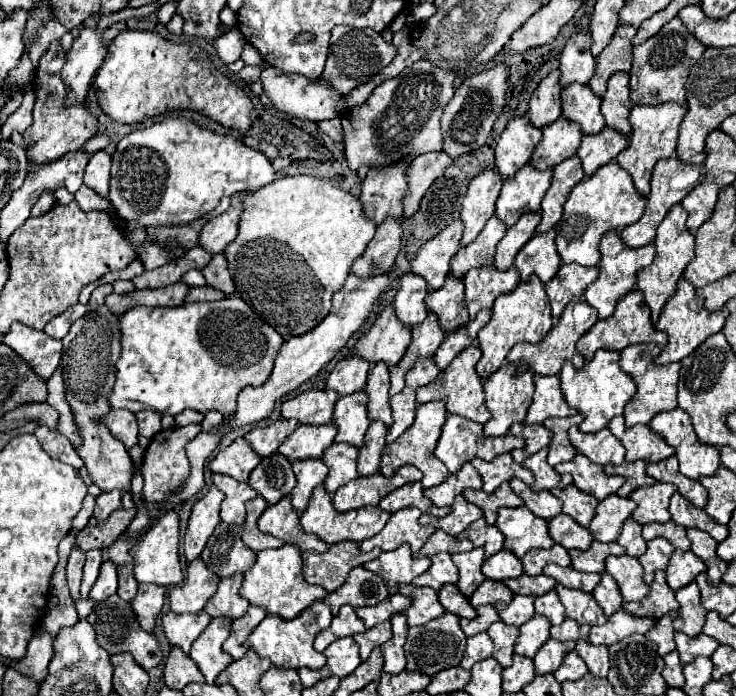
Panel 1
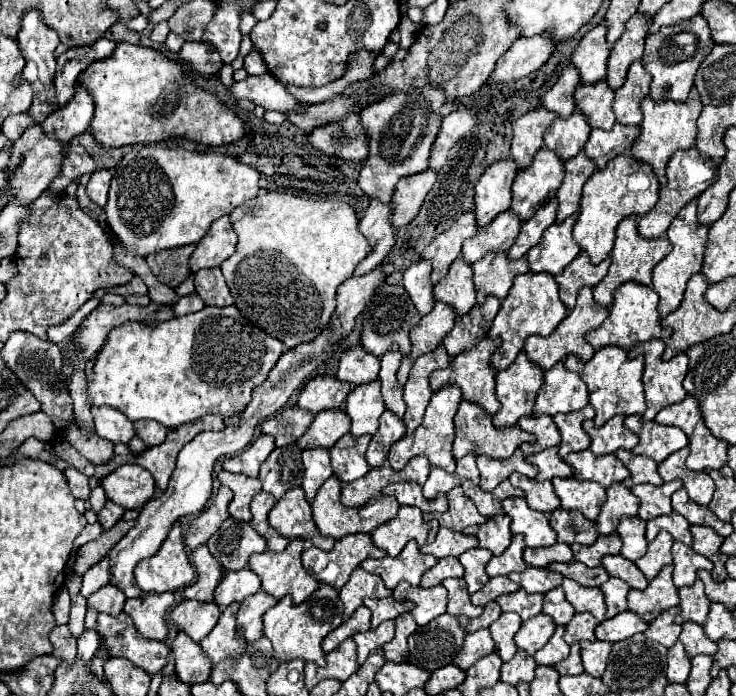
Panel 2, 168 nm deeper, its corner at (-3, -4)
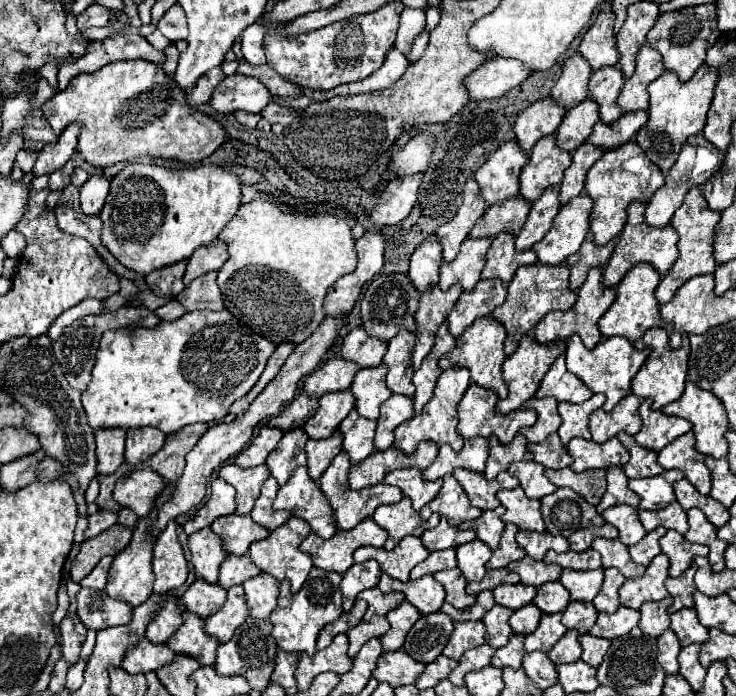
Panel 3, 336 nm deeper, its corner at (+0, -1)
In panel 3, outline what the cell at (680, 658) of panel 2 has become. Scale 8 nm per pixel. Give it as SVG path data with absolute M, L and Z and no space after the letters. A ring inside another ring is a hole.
M671 629L663 631L657 637L657 661L669 675L675 675L679 671L679 663L677 663L679 651L681 651L679 641Z

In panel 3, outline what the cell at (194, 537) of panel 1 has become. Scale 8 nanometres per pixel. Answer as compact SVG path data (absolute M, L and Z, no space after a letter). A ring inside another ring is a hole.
M215 479L211 483L211 497L209 501L193 515L189 517L189 521L185 523L185 533L191 535L203 527L209 527L217 517L221 515L229 515L229 513L235 513L235 489L223 481L223 479Z

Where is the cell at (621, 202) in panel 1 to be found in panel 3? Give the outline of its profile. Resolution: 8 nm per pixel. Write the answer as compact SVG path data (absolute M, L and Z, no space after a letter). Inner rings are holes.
M627 141L617 149L605 151L603 157L589 169L585 179L585 193L593 199L591 211L591 235L597 245L605 245L617 237L627 221L627 205L631 201L647 203L651 195L665 183L661 169L651 163L643 149L635 141Z

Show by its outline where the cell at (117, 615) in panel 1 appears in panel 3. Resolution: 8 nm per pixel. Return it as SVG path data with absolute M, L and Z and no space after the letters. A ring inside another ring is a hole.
M143 639L131 653L127 653L121 667L127 673L147 673L147 671L157 671L159 667L167 665L173 657L175 653L167 645L155 645Z

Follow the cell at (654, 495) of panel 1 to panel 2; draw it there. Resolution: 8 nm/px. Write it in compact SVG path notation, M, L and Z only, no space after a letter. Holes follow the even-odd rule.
M672 480L672 482L662 484L662 486L650 486L650 484L634 486L632 492L634 492L634 496L638 496L638 500L640 500L638 518L642 518L642 520L652 520L652 518L656 518L656 516L672 514L670 498L672 498L672 494L674 494L678 488L682 488L682 482L680 482L680 480Z

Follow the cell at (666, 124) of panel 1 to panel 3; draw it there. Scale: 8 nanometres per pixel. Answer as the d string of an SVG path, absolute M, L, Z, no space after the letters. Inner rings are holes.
M701 65L697 69L697 73L681 83L679 75L673 71L665 71L661 77L657 77L649 87L649 95L651 95L651 107L649 107L649 121L643 129L639 129L639 133L635 135L637 145L645 151L645 155L663 171L667 173L677 157L679 151L683 147L683 143L691 137L703 131L705 127L705 119L707 119L707 111L709 105L713 101L713 91L717 85L719 73L709 67L709 65Z

